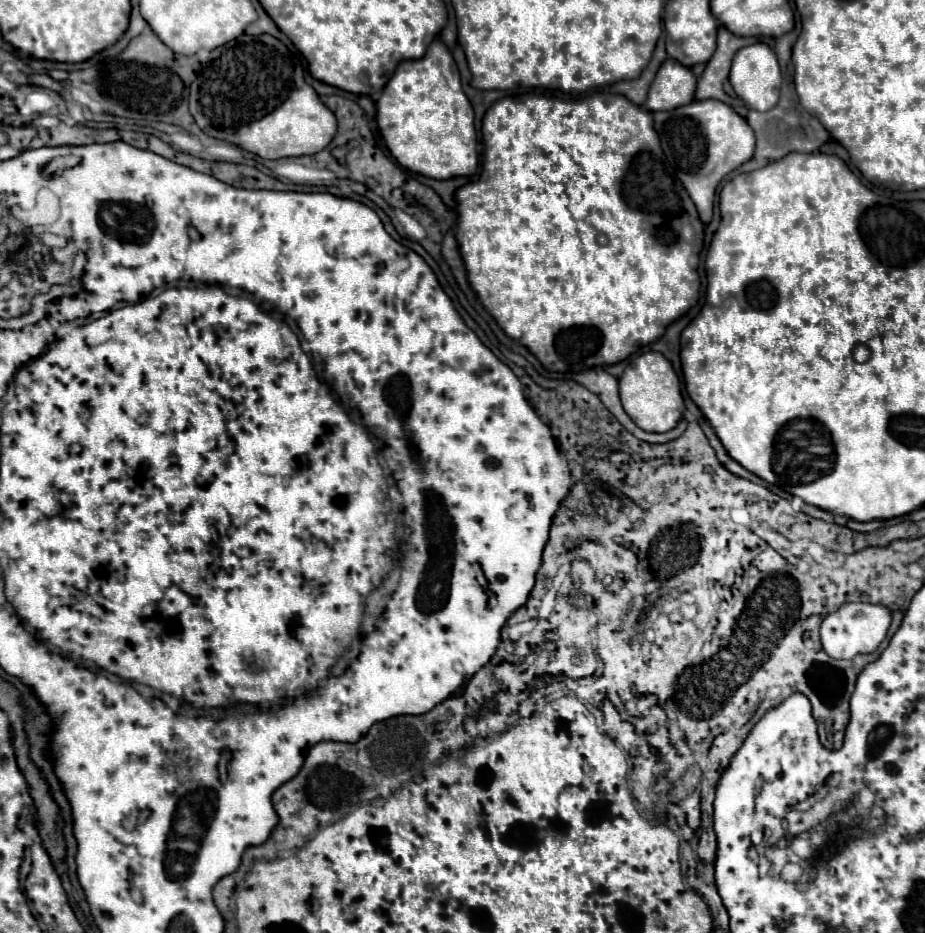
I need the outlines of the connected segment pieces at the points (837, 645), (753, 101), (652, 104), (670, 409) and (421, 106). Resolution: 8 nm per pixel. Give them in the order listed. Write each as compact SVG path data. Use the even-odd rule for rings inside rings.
M842 603L822 621L820 643L824 651L834 659L852 659L858 653L872 653L886 637L890 621L892 611L882 603Z
M754 43L744 49L740 49L732 61L730 69L730 83L738 97L756 111L768 111L778 103L780 95L780 85L782 85L782 75L780 75L780 65L776 59L776 53L766 45L766 43Z
M666 59L650 85L644 107L652 113L660 109L676 109L676 105L688 105L694 99L694 91L696 77L692 69Z
M656 351L642 353L634 363L630 363L620 377L620 399L624 401L624 409L640 429L664 433L676 427L684 413L684 399L680 391L678 375L674 373L670 361Z
M436 39L432 41L428 53L420 61L404 61L398 65L396 73L382 89L376 101L376 121L382 133L382 139L392 153L392 157L406 169L432 177L432 179L452 179L452 177L470 177L478 169L476 153L476 129L474 129L474 111L468 97L462 91L460 73L454 69L456 63L448 53L446 45Z

